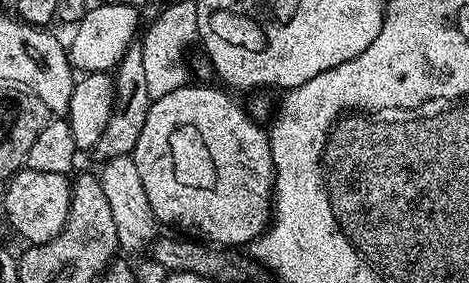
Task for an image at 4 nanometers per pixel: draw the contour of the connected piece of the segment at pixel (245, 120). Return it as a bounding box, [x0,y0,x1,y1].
[130,83,276,247]

